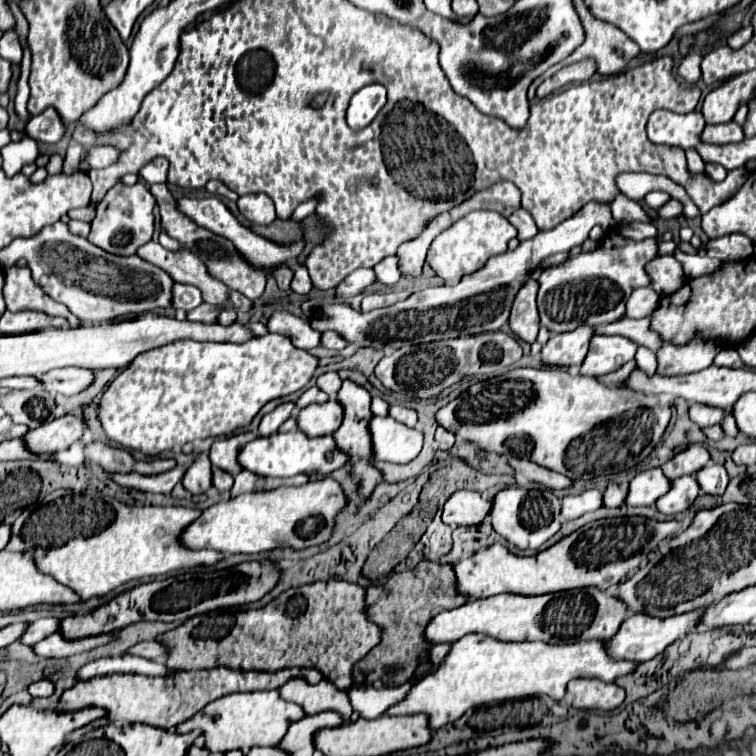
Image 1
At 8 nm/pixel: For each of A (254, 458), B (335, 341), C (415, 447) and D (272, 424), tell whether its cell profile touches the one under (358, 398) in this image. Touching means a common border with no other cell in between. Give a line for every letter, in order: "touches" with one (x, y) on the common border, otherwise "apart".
A: touches (340, 448)
B: apart
C: touches (369, 425)
D: apart

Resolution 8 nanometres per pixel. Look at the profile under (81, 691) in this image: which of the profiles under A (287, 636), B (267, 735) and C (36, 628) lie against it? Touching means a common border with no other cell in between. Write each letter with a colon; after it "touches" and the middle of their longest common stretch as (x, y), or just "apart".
A: touches (253, 669)
B: touches (221, 697)
C: apart

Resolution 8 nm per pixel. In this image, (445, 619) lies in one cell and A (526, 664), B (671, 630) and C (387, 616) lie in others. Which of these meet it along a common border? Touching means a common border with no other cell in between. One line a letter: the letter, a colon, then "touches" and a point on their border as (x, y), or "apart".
A: touches (525, 641)
B: touches (616, 632)
C: touches (434, 616)

